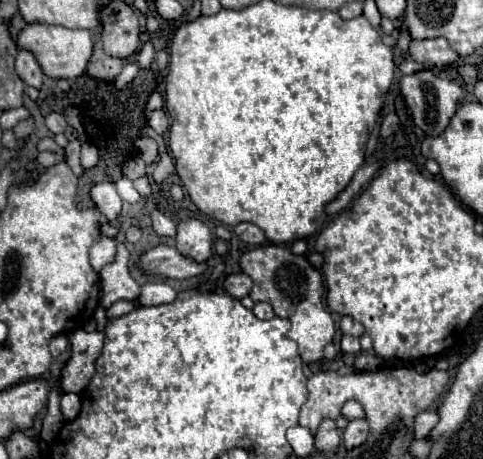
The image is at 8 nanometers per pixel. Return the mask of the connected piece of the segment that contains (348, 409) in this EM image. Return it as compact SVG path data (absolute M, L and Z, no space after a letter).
M347 401L347 403L343 405L341 413L343 413L343 417L347 417L349 421L351 421L351 419L359 419L359 417L365 417L365 413L363 413L363 407L361 407L357 401Z

